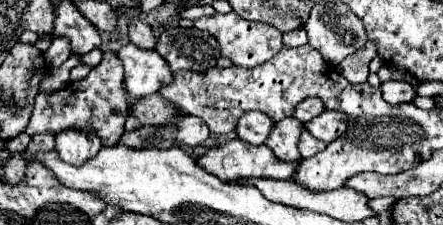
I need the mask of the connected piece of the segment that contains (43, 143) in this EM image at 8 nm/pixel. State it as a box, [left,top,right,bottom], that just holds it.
[28,134,54,152]

